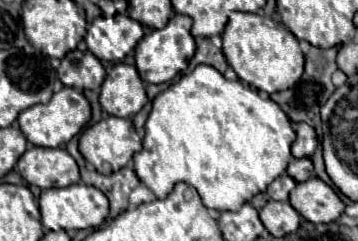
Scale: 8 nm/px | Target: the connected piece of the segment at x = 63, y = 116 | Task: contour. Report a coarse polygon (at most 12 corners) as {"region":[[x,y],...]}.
{"region":[[63,87],[17,117],[27,141],[65,147],[91,119],[85,95]]}

